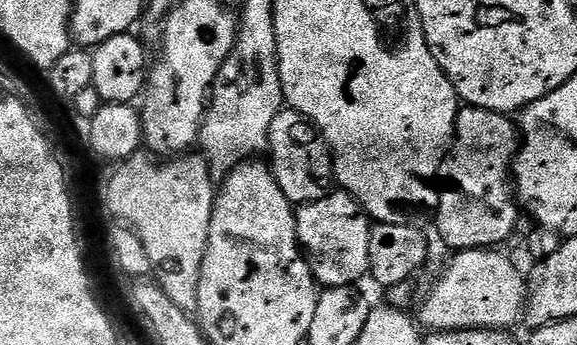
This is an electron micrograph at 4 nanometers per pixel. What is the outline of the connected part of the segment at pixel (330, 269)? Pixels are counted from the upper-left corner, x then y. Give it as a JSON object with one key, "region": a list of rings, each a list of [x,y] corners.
{"region":[[[337,189],[314,203],[298,206],[297,240],[309,261],[313,277],[322,288],[351,287],[369,275],[371,220],[347,192]]]}

